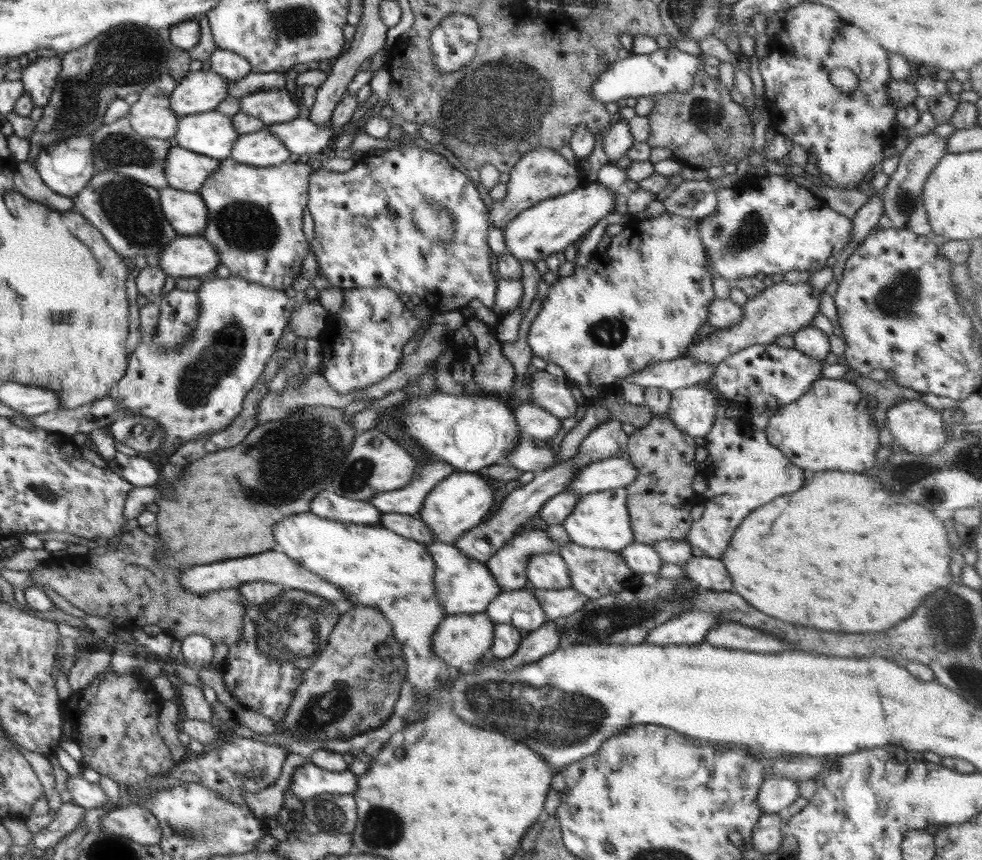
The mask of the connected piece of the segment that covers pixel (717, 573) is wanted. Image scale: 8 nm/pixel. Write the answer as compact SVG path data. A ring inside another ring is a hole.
M698 553L687 563L682 564L688 578L702 590L710 591L732 591L733 582L721 559L710 558Z

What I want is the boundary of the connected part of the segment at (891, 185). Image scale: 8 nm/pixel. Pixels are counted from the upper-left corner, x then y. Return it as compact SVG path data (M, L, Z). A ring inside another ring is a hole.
M934 132L914 138L902 152L897 170L890 176L888 184L881 191L882 206L892 226L897 229L930 236L928 214L922 203L923 184L926 184L932 170L946 154L948 154L948 137L942 137Z

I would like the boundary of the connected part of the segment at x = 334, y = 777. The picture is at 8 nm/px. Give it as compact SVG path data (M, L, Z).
M306 763L294 770L287 789L300 801L323 792L352 795L357 789L358 779L359 776L352 774L348 769L342 772L330 772Z

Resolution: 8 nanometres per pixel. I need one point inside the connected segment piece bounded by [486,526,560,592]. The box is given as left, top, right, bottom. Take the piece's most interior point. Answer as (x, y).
(507, 566)

